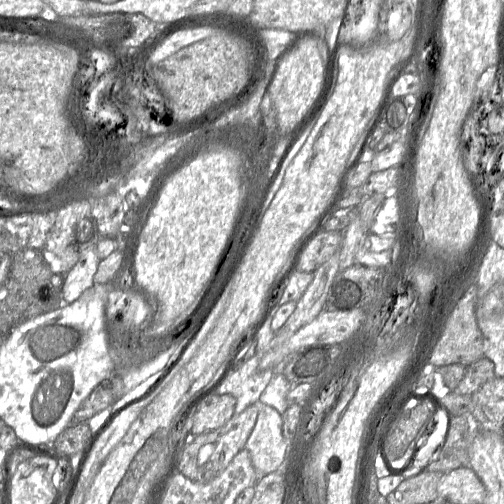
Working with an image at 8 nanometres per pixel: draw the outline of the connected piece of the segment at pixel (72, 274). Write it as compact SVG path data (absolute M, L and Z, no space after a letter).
M96 247L85 248L76 264L64 275L62 286L62 304L70 304L94 284L100 259Z

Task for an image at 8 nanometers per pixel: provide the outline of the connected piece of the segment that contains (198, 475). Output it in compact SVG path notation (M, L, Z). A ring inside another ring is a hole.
M259 402L248 406L240 414L234 414L223 426L196 435L181 445L177 459L178 471L192 481L207 483L219 476L232 461L233 457L245 447L259 412Z

